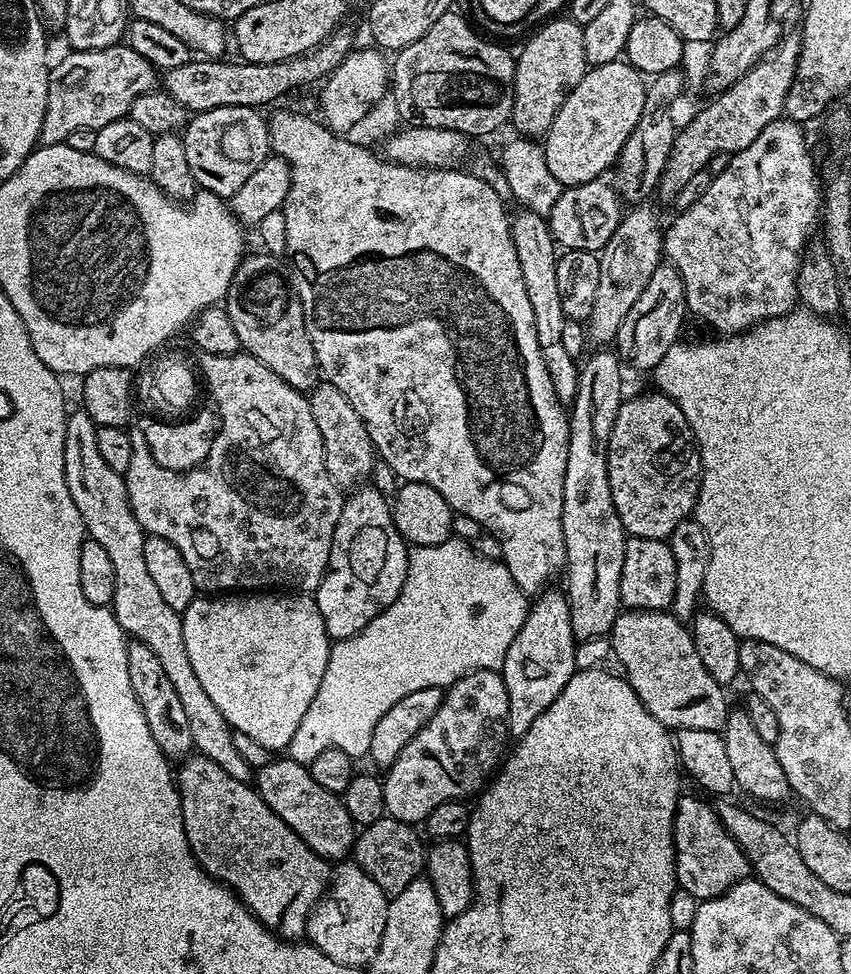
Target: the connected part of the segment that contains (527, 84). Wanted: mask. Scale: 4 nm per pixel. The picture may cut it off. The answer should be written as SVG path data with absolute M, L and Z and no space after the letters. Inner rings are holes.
M552 18L539 25L540 29L528 40L528 45L516 56L516 73L514 74L514 86L512 87L512 97L514 106L512 107L511 127L516 127L521 137L540 138L550 130L562 102L582 82L582 78L590 67L586 58L586 49L582 46L583 27L572 21L570 18Z

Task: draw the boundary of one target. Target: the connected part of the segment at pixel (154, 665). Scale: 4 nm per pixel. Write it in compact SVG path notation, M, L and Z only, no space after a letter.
M132 640L126 654L126 666L130 666L130 687L134 690L134 698L138 698L138 706L142 706L142 714L146 714L146 726L150 726L150 735L158 742L158 750L168 757L169 761L180 762L193 751L190 738L190 725L186 722L186 713L182 701L170 683L166 670L162 670L162 662L150 646Z

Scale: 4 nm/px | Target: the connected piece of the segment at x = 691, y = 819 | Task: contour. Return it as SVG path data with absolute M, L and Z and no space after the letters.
M681 795L674 814L674 850L676 851L676 883L682 890L690 890L698 901L709 900L730 890L732 884L749 875L750 865L734 838L722 826L715 807L707 799Z

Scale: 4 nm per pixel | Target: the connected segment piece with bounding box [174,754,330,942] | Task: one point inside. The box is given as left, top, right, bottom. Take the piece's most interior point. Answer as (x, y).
(237, 838)

